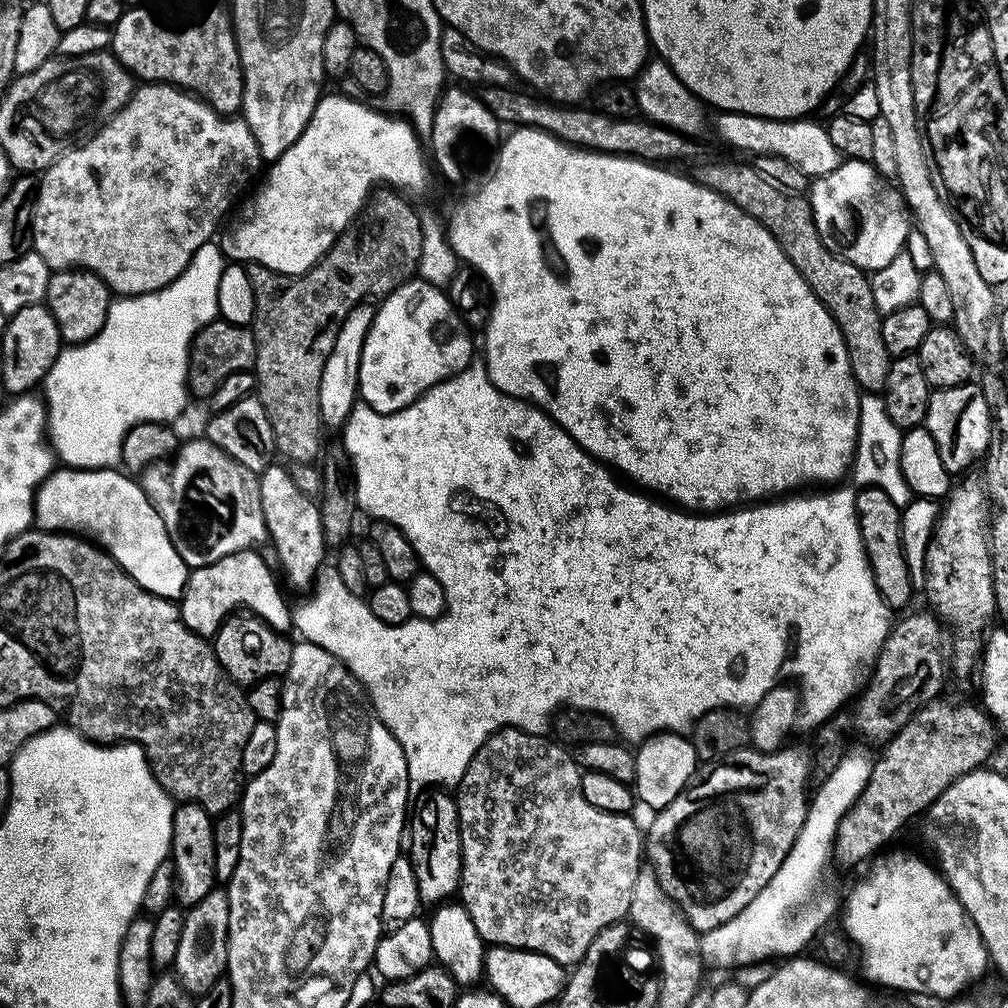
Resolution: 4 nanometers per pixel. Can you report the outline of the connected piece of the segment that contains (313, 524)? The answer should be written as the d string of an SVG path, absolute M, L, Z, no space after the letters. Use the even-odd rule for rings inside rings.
M273 462L266 471L259 473L260 493L262 494L262 514L266 518L268 540L280 559L279 571L284 571L283 579L296 588L304 588L316 576L320 563L324 560L326 545L324 542L320 509L317 501L311 496L302 494L298 486L294 486L294 478L290 478L287 467L283 463Z

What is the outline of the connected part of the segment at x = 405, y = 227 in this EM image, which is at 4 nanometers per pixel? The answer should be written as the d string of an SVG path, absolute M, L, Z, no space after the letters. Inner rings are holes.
M396 190L377 191L375 195L373 195L371 199L369 199L362 215L359 217L358 223L355 226L349 227L347 232L341 234L339 238L332 244L331 250L328 251L328 253L326 253L326 255L324 255L324 257L322 257L320 261L318 261L317 264L315 264L315 266L313 266L310 270L303 272L301 276L283 276L282 274L278 274L274 270L270 270L269 268L262 266L261 264L247 265L248 277L250 278L250 286L254 286L254 314L256 315L250 325L252 330L252 337L256 340L256 362L254 365L254 371L256 374L255 395L260 397L262 406L266 410L266 418L270 418L270 430L274 430L274 438L276 439L276 451L281 457L284 455L284 458L287 458L288 460L297 460L298 462L306 462L307 464L313 463L313 461L317 459L315 456L320 452L320 428L322 429L322 421L320 419L320 387L322 386L322 366L326 366L326 358L330 358L330 350L334 350L334 338L338 338L338 330L342 326L342 322L346 318L346 314L350 314L350 310L354 310L354 306L358 306L359 304L371 301L373 299L371 296L376 296L375 298L383 298L389 296L395 288L402 286L406 283L406 281L413 279L413 277L417 275L420 266L420 259L422 258L422 242L424 241L424 220L422 219L422 216L419 216L419 214L416 213L415 210L412 209L411 206L408 205L407 202L404 201L400 196L403 195L401 195L401 193Z

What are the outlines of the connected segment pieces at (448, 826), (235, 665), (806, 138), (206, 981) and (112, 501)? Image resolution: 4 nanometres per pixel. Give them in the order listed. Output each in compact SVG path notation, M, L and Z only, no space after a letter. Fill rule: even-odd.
M444 790L421 795L408 820L408 857L413 864L418 894L423 905L439 905L453 897L460 885L461 834L455 797Z
M233 614L211 637L210 643L222 670L238 685L251 686L268 678L283 677L290 666L293 641L285 633L275 632L266 622L251 614Z
M717 111L716 132L732 148L740 152L752 152L753 157L777 156L802 170L810 178L825 176L842 162L840 152L830 142L830 134L823 123L815 124L812 118L797 118L795 120L771 120L765 116L742 114L741 112Z
M213 890L193 908L184 912L181 940L174 961L174 975L180 985L193 994L204 993L225 975L228 967L228 931L230 902L224 890Z
M57 467L36 489L34 524L45 532L79 534L116 559L126 574L146 590L179 601L188 583L190 569L178 558L174 542L158 518L143 487L131 475L115 467Z

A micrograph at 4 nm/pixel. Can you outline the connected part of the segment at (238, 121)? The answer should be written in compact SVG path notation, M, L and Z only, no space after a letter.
M144 82L133 91L128 105L115 112L105 124L101 124L95 133L89 135L83 142L63 152L55 162L48 167L47 172L39 177L36 190L36 205L32 208L32 223L30 225L30 248L38 253L49 266L49 269L86 268L89 272L98 274L106 282L108 291L117 297L141 296L147 292L162 290L190 262L190 258L203 245L209 243L217 235L216 227L220 219L232 208L232 200L241 199L240 191L248 184L248 179L259 173L262 168L260 147L254 142L254 134L250 134L250 126L239 115L222 116L204 103L199 96L176 88L173 84L154 84Z

